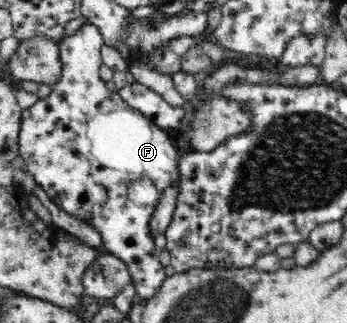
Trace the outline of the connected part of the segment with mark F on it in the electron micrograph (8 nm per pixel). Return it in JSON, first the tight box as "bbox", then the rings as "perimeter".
{"bbox":[19,21,180,301],"perimeter":[[[88,21],[82,24],[79,30],[68,38],[65,38],[60,43],[59,55],[63,64],[62,74],[59,81],[53,84],[51,93],[44,100],[38,100],[31,108],[22,112],[21,129],[19,132],[19,154],[25,160],[25,169],[34,177],[35,185],[40,185],[44,189],[44,193],[48,195],[50,201],[54,202],[54,205],[59,209],[66,211],[70,216],[76,217],[78,221],[86,222],[92,225],[100,237],[102,237],[103,246],[107,253],[114,255],[116,258],[124,261],[131,274],[134,289],[136,291],[137,299],[145,301],[151,296],[154,296],[158,292],[160,286],[166,278],[164,273],[164,265],[158,260],[158,255],[155,249],[154,239],[151,236],[150,228],[150,215],[140,206],[135,205],[128,198],[127,187],[132,180],[138,180],[138,178],[149,178],[154,181],[158,192],[162,194],[166,188],[172,186],[172,182],[176,182],[180,178],[179,160],[176,154],[176,146],[174,144],[173,134],[167,132],[164,129],[156,126],[148,117],[144,117],[138,110],[134,110],[130,106],[126,105],[126,102],[122,101],[117,91],[112,92],[106,87],[106,83],[100,79],[99,68],[103,65],[101,59],[101,49],[105,44],[104,38],[101,36],[100,30],[94,24],[90,24]]]}

